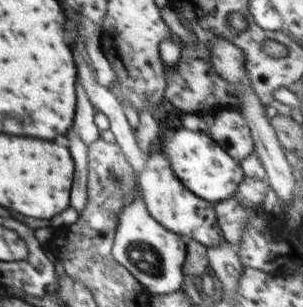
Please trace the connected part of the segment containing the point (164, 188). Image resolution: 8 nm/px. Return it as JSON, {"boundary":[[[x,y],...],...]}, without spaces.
{"boundary":[[[158,139],[149,154],[144,170],[138,175],[138,188],[141,191],[150,216],[160,226],[170,230],[172,234],[178,234],[181,239],[197,240],[200,244],[207,246],[207,248],[221,243],[224,241],[224,236],[222,230],[217,225],[215,215],[216,203],[201,199],[182,184],[182,181],[170,168],[168,158],[164,156],[164,152],[162,152],[159,146],[161,143],[162,140]]]}

